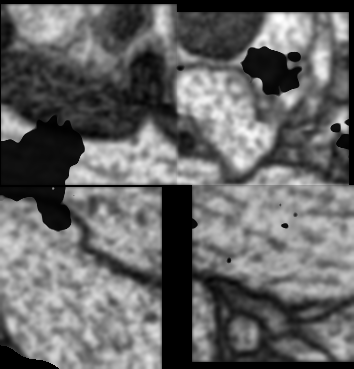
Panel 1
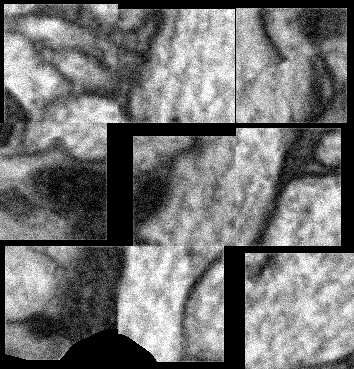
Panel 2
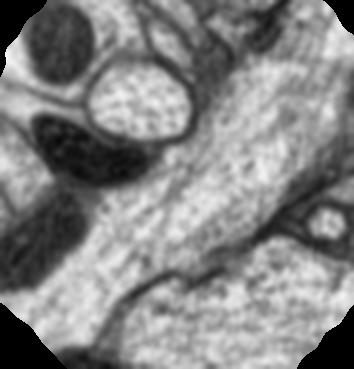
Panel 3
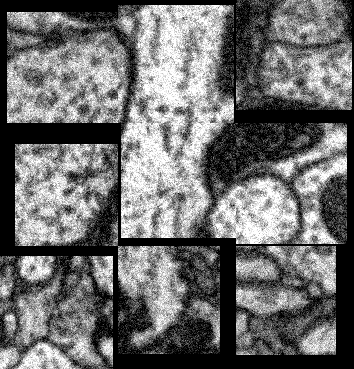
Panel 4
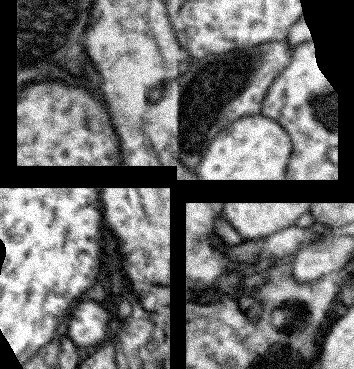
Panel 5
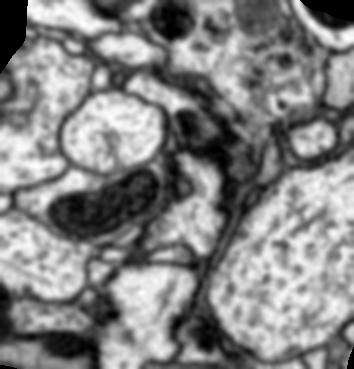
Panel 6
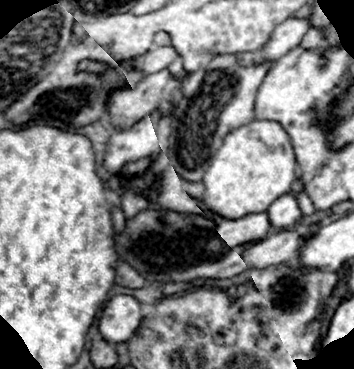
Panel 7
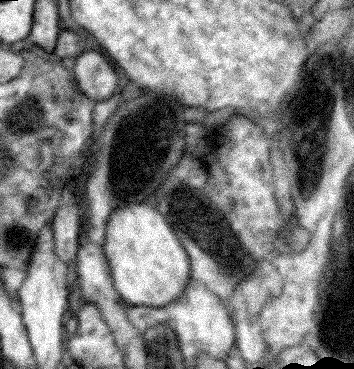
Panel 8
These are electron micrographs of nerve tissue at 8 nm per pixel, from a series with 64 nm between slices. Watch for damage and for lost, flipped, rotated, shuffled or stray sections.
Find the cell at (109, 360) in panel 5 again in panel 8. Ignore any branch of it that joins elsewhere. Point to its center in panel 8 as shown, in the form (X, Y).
(2, 67)

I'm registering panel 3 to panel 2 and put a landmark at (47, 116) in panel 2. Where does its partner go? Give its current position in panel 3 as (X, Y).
(112, 61)

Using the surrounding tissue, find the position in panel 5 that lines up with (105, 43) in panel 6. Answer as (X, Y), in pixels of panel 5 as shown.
(328, 256)

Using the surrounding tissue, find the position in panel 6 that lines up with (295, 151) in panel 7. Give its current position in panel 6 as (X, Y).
(70, 115)

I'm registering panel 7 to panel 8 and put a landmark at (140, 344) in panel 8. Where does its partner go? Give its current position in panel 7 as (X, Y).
(329, 137)

